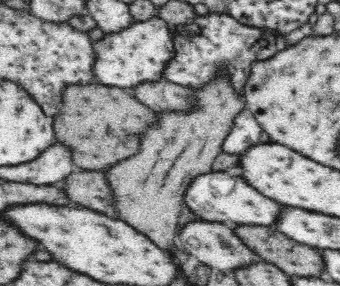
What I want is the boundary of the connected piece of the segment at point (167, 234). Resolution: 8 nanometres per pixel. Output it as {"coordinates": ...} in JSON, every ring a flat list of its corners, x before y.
{"coordinates":[[221,80,205,90,199,90,197,104,201,106,189,114,165,112,161,126,151,128,143,138,141,152,129,160,123,160,119,166,109,170,109,180,117,194,119,214,131,224,137,226,143,234,149,234,157,246,169,248,175,238,175,224,181,214,183,196,191,180,199,174,207,174,217,154,221,154,223,138,227,136,233,114,237,114,245,104,235,98,231,86]]}

